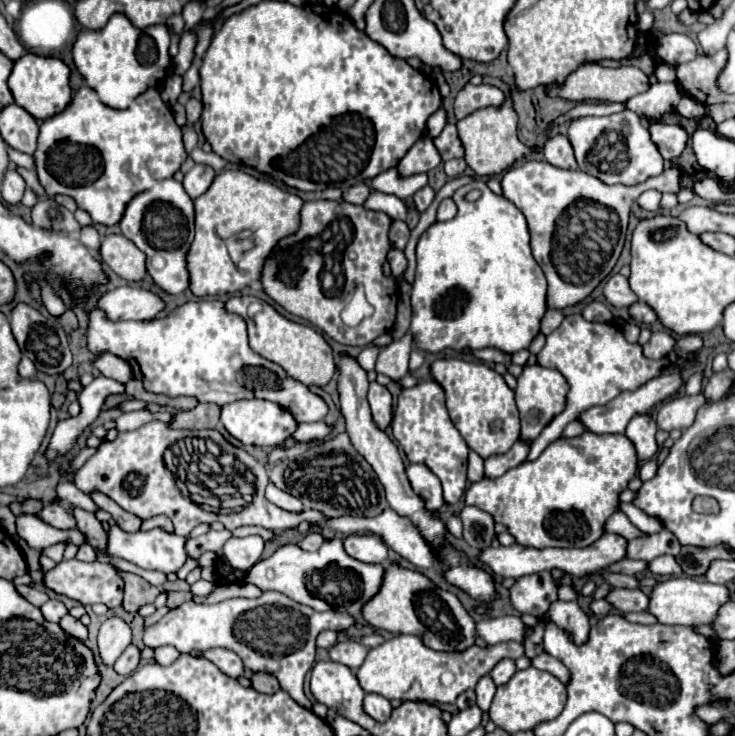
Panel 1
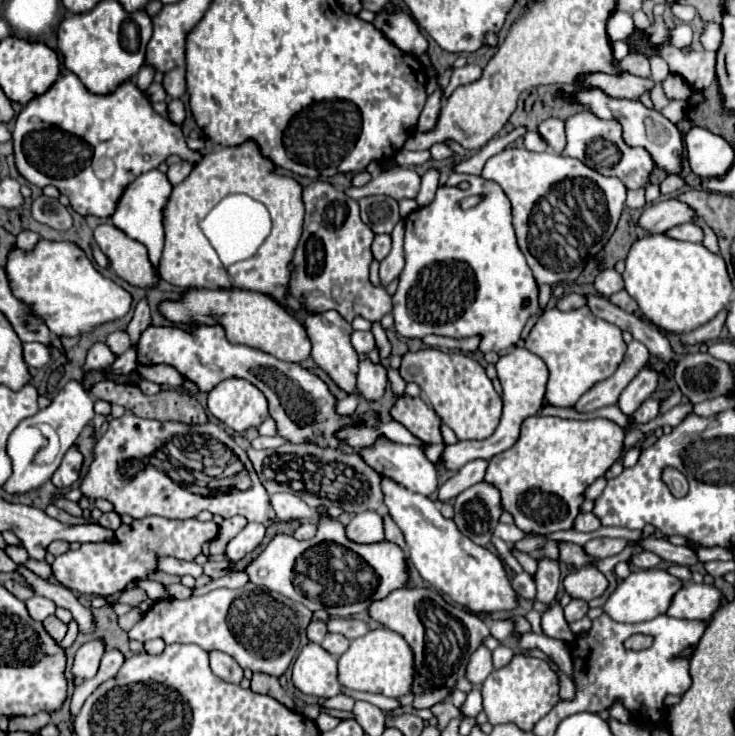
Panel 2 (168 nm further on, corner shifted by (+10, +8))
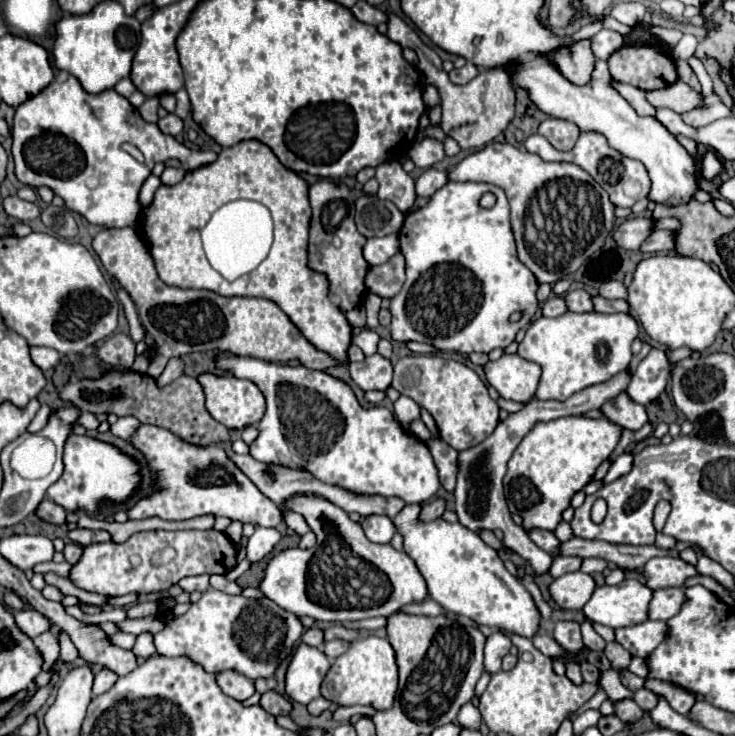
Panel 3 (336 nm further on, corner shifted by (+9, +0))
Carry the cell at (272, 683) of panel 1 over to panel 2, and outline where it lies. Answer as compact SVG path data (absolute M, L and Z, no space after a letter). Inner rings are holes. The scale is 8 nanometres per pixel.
M254 674L254 676L252 676L252 690L254 690L256 694L268 694L268 696L272 696L274 700L278 700L280 704L284 704L286 708L296 710L294 700L286 694L286 690L280 686L278 678L274 678L274 676Z

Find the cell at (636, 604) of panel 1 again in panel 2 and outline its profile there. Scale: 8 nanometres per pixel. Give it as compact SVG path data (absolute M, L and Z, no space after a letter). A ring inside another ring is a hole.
M596 566L578 568L578 570L570 572L562 580L562 584L564 584L566 594L570 594L570 598L574 598L574 600L586 600L586 602L590 602L592 598L602 596L604 590L608 588L606 576Z

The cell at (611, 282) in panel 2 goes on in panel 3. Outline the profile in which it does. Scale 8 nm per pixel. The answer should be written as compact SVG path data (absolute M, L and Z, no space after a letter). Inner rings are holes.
M609 280L609 282L603 282L599 286L599 296L603 296L603 298L627 298L627 288L623 286L623 282Z

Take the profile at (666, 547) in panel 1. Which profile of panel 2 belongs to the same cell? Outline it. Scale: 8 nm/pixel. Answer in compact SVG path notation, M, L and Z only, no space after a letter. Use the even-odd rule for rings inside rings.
M594 538L584 544L584 552L596 560L616 556L626 548L626 540L614 540L614 538Z

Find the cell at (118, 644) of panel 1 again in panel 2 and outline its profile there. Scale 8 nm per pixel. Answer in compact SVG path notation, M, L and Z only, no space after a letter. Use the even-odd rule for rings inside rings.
M100 640L86 642L74 656L72 664L72 676L74 676L74 686L80 686L82 682L90 680L98 672L100 658L104 654L104 644Z

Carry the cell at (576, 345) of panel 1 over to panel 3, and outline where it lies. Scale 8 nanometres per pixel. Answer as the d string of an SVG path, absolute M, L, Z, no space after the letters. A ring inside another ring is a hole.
M565 312L559 318L537 318L519 344L519 356L537 362L543 368L537 388L539 400L567 400L575 392L607 382L631 362L631 342L637 338L637 322L629 314L575 314Z

